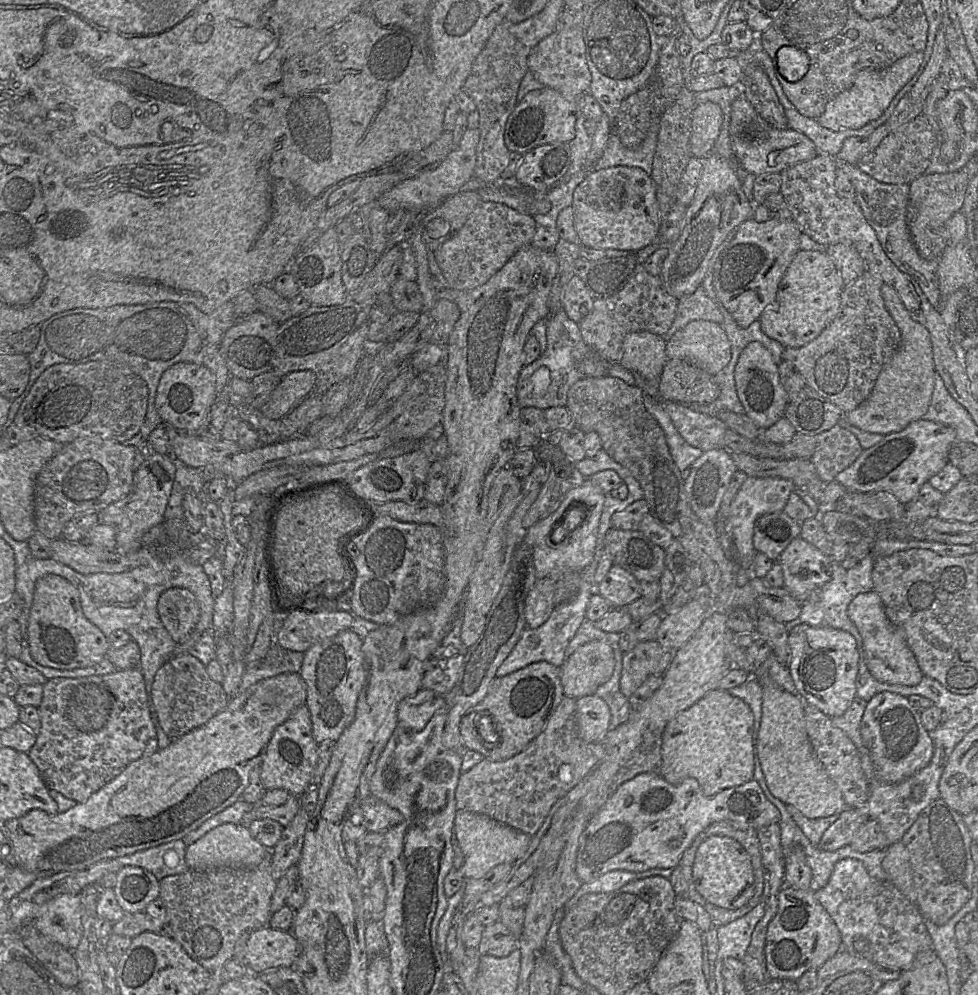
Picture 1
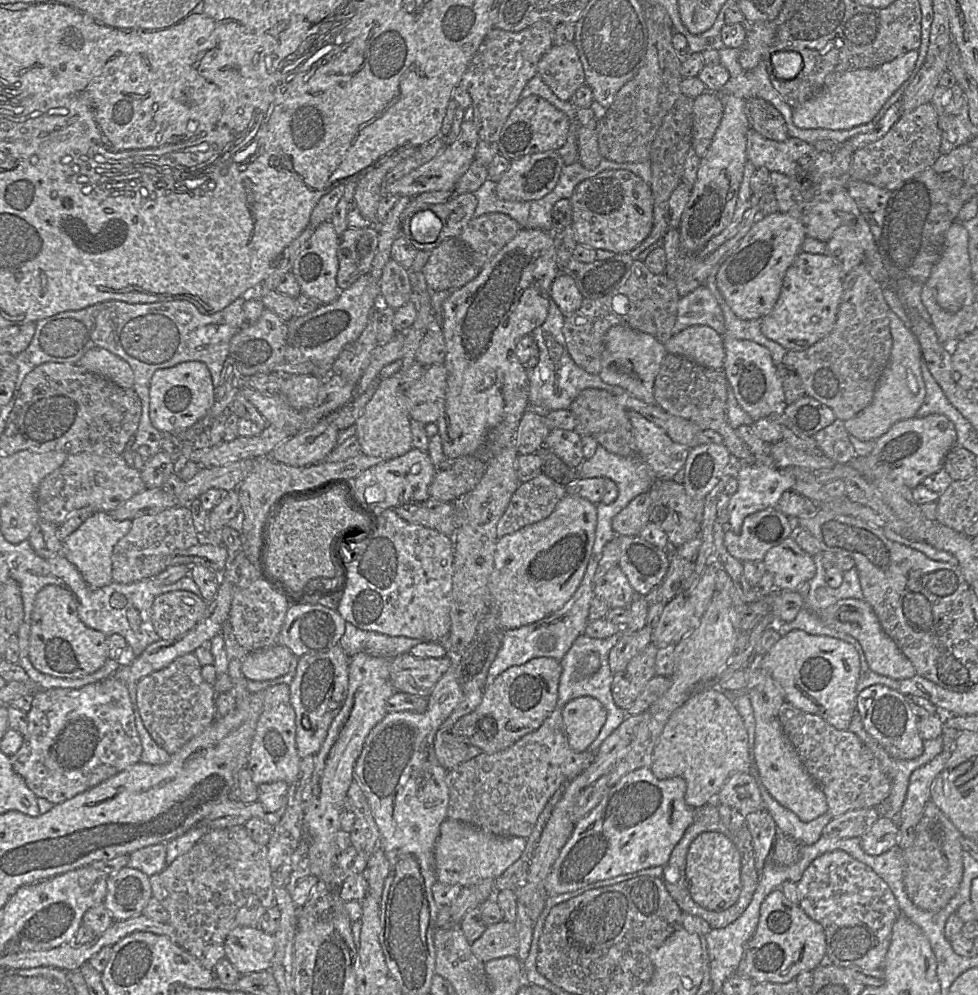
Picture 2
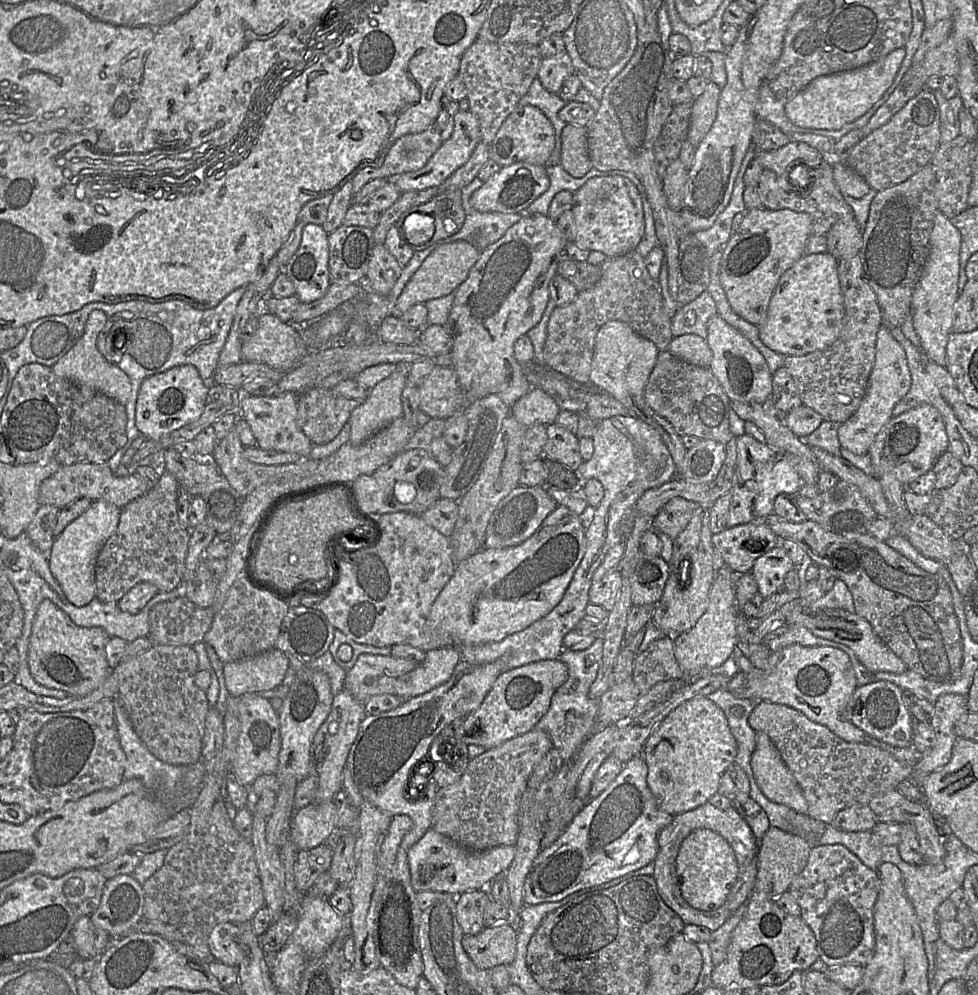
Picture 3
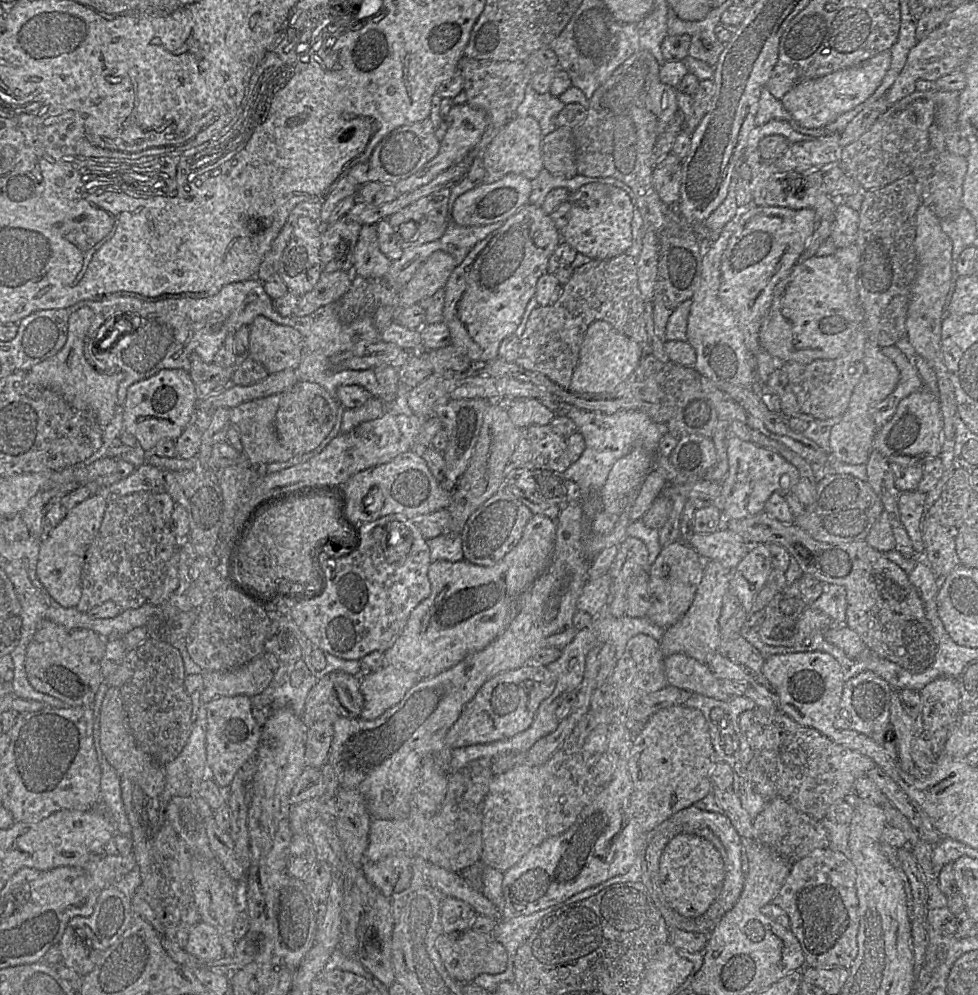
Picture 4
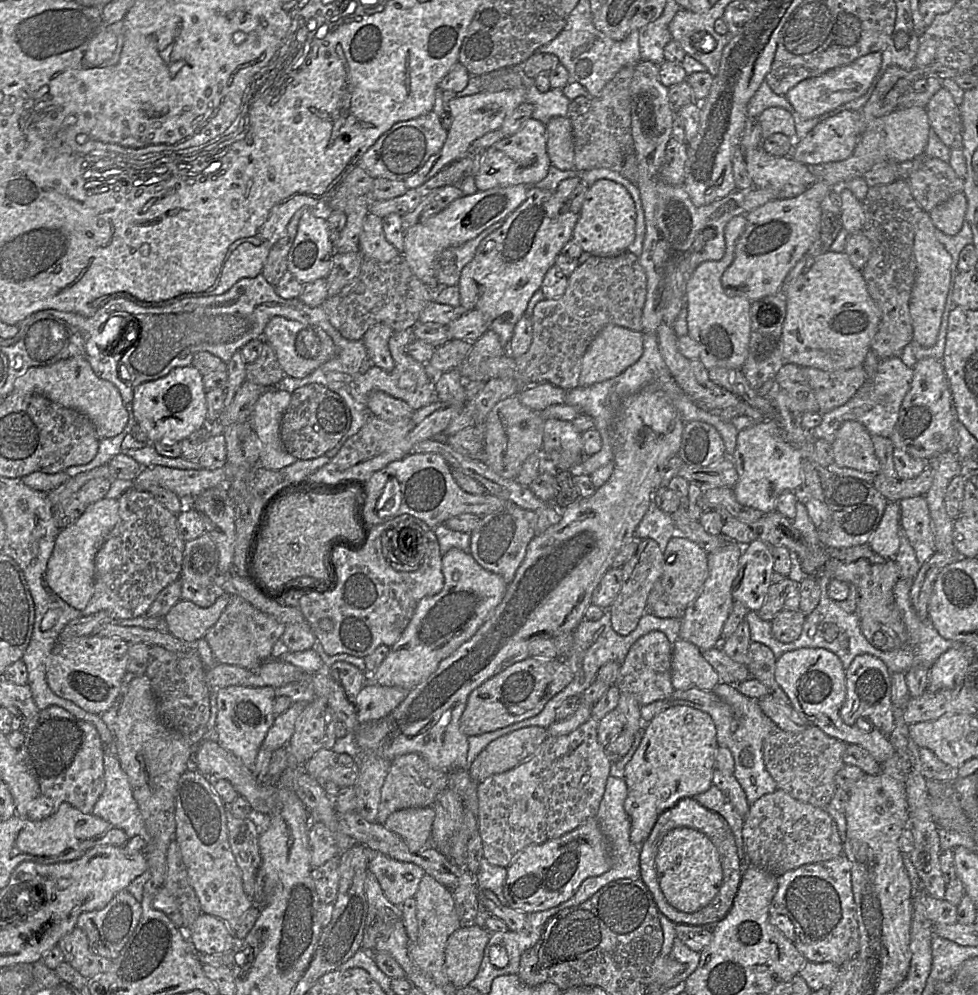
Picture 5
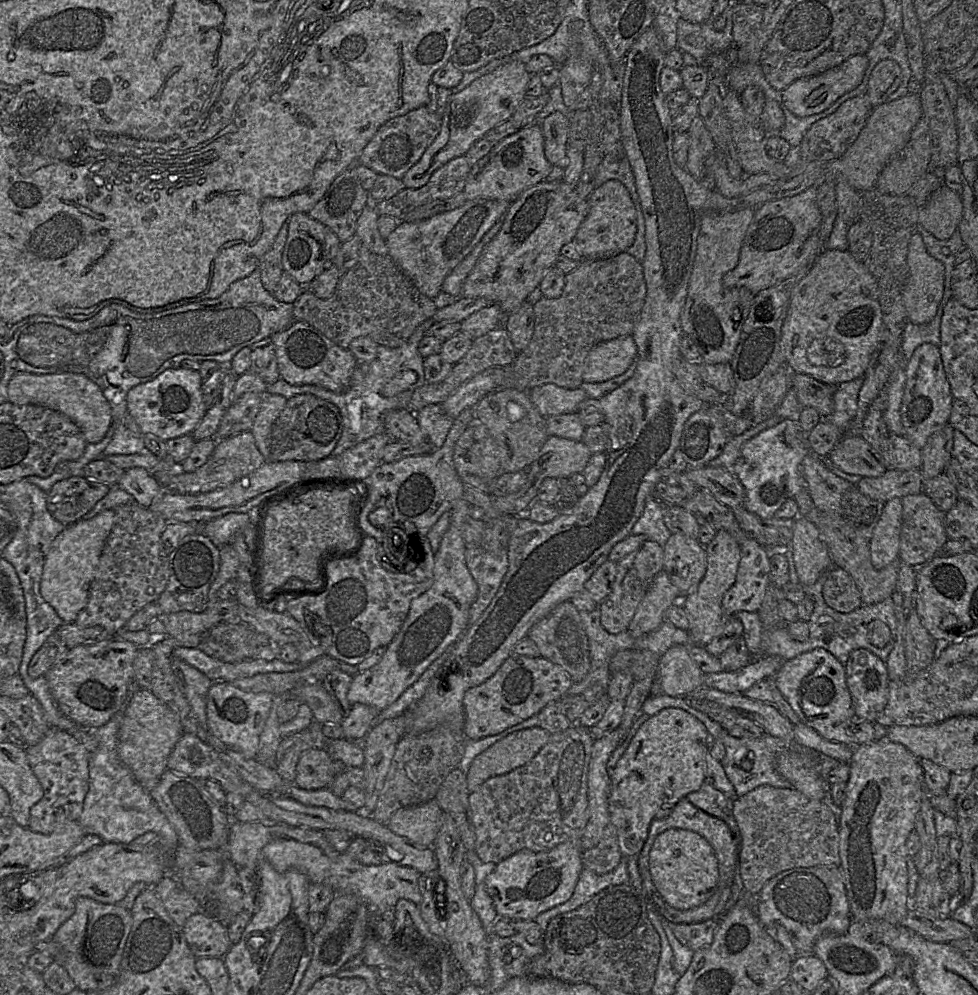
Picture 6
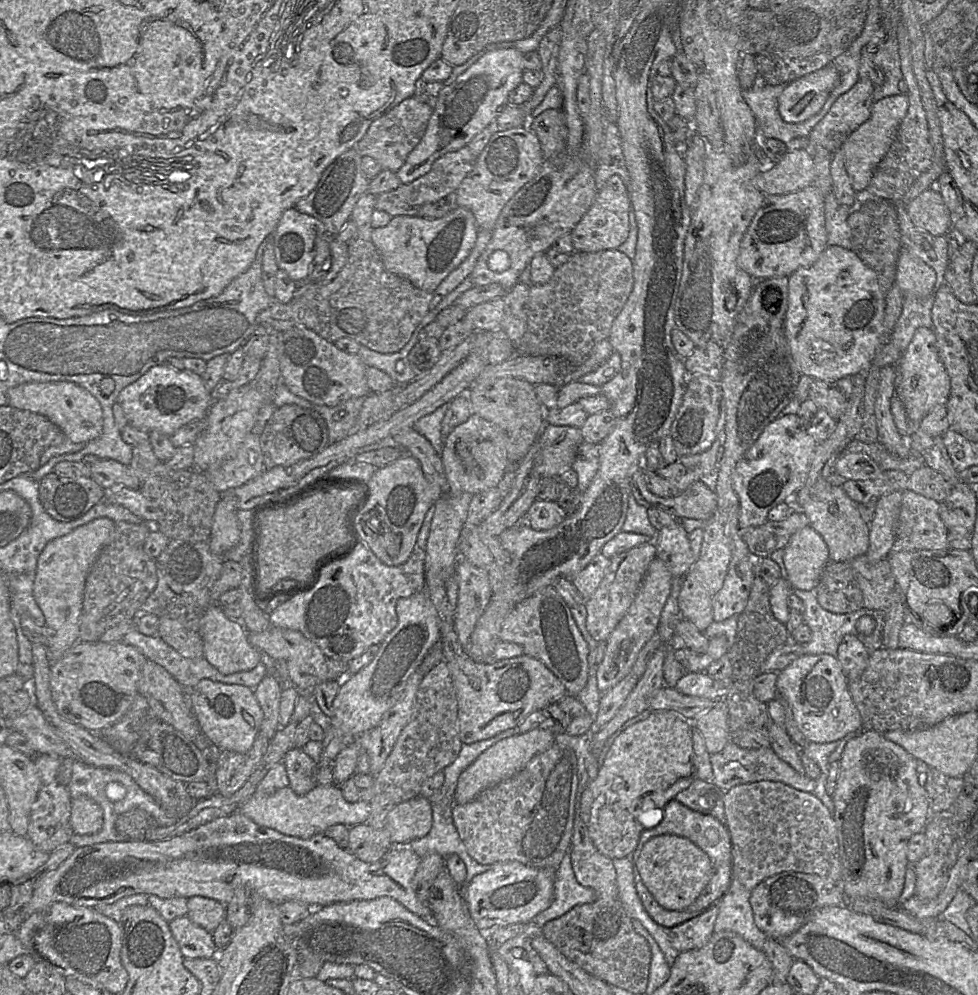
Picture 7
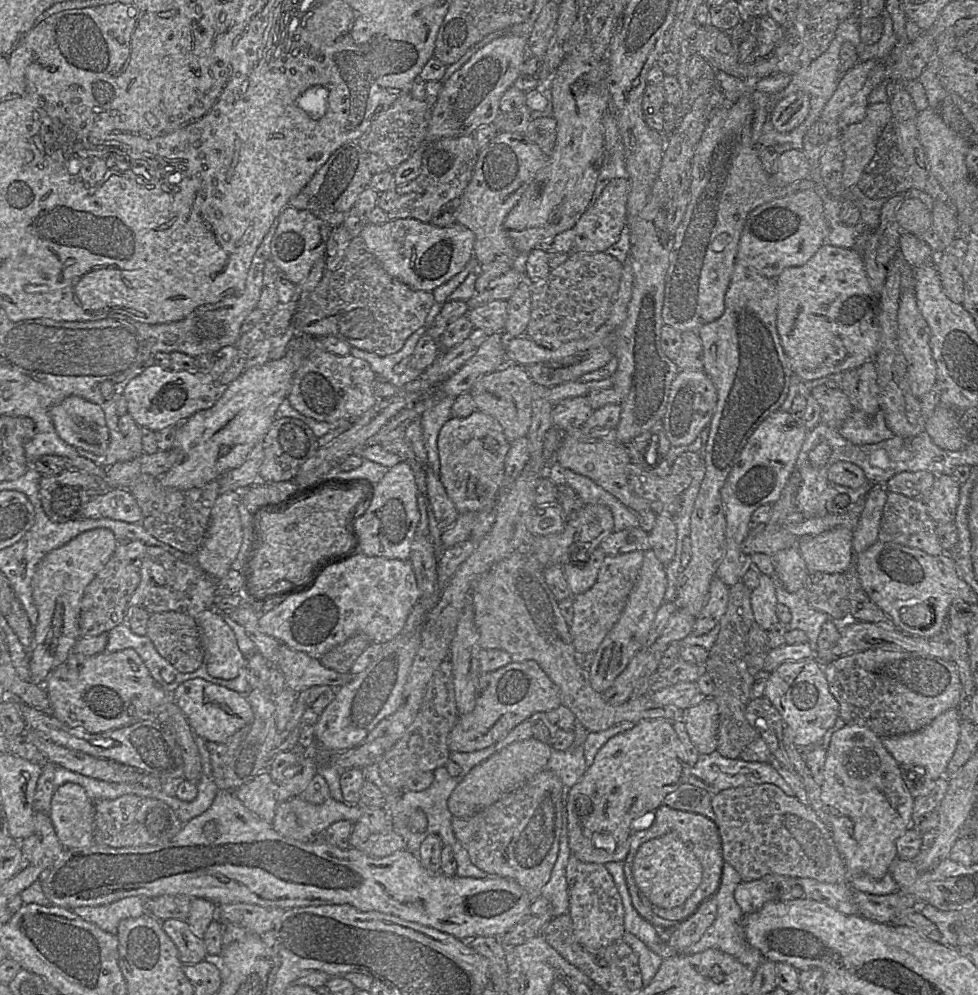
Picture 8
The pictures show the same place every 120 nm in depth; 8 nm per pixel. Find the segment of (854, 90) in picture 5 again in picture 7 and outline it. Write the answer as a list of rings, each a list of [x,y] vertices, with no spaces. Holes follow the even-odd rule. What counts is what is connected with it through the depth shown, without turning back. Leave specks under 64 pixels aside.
[[[828,65],[789,83],[778,98],[783,121],[801,123],[817,114],[839,81],[838,70]]]

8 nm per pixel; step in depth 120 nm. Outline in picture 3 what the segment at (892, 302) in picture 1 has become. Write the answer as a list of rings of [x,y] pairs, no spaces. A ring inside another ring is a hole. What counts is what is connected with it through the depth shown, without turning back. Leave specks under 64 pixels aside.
[[[882,325],[877,333],[875,362],[863,399],[855,413],[838,428],[841,447],[857,455],[868,453],[876,435],[893,417],[893,408],[906,395],[910,386],[911,374],[903,346],[894,338],[891,330]]]

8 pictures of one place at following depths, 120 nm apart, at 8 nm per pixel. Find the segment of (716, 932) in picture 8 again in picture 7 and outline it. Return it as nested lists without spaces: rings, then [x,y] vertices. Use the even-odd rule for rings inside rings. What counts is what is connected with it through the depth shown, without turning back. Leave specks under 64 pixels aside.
[[[732,878],[727,892],[717,905],[714,932],[732,931],[756,949],[763,951],[767,935],[754,922],[749,898],[750,891],[738,879]]]

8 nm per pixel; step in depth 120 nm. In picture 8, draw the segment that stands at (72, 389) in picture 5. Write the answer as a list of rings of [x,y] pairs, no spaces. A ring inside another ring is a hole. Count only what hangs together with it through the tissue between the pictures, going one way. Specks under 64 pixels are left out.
[[[71,395],[50,410],[57,434],[67,444],[104,455],[109,446],[109,429],[101,406]]]

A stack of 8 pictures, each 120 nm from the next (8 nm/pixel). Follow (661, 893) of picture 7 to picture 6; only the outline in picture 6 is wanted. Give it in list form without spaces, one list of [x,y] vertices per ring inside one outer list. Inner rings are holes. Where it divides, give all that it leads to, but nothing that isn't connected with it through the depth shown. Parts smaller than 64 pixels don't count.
[[[679,828],[656,837],[649,853],[649,870],[658,893],[676,909],[702,905],[714,894],[719,878],[717,857],[708,841],[696,832]]]

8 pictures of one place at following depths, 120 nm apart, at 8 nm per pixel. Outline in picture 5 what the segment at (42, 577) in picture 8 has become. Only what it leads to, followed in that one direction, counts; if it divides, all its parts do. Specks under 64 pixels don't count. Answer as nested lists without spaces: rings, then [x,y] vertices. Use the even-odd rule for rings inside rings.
[[[106,496],[90,504],[71,525],[60,530],[47,562],[48,587],[69,606],[82,611],[94,591],[95,557],[118,521],[118,499]]]

